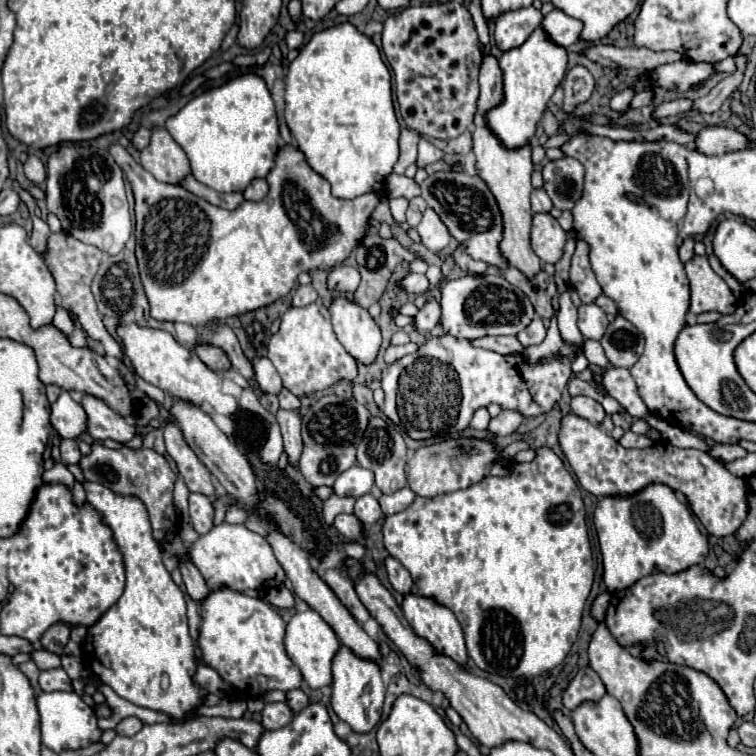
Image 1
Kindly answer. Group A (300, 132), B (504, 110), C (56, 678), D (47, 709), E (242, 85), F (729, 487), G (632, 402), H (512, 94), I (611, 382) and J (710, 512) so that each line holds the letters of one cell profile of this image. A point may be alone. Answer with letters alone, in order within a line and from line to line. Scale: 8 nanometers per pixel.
A
B H
C
D
E
F J
G I

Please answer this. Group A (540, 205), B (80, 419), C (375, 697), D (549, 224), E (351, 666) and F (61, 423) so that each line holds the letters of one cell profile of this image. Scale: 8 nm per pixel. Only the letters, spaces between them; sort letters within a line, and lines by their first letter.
A
B F
C E
D

